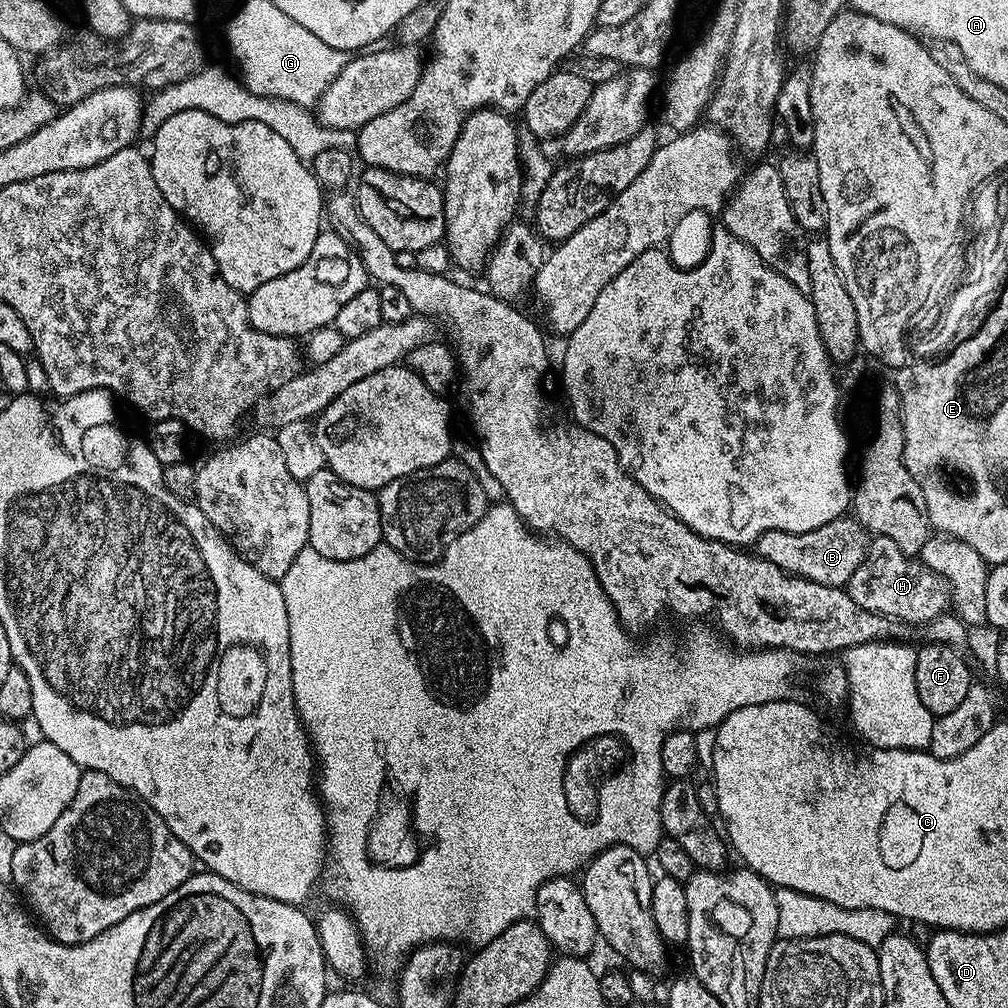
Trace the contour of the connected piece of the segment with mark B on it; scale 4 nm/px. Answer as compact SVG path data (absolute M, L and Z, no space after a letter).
M845 514L839 520L826 522L826 526L818 526L818 530L766 530L766 534L756 539L754 552L766 562L774 562L774 566L778 566L783 572L789 572L791 576L822 582L822 586L844 588L850 582L850 574L858 570L869 539L869 533L860 521Z

